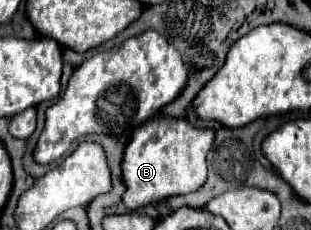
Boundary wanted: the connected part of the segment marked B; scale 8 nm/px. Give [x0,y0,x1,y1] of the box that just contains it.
[122,116,214,210]

